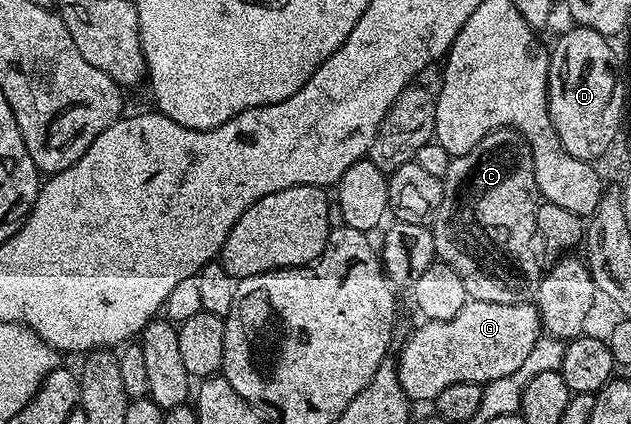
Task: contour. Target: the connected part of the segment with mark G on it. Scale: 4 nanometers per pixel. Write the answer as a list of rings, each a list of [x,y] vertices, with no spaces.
[[[468,300],[449,320],[422,323],[407,338],[403,351],[397,357],[399,383],[412,403],[427,402],[430,398],[438,396],[442,390],[450,386],[462,387],[464,384],[486,384],[497,380],[501,376],[509,376],[516,368],[521,368],[529,352],[533,352],[533,344],[541,337],[541,323],[539,320],[539,307],[531,302],[518,302],[517,304],[489,304],[488,302],[473,302]]]

